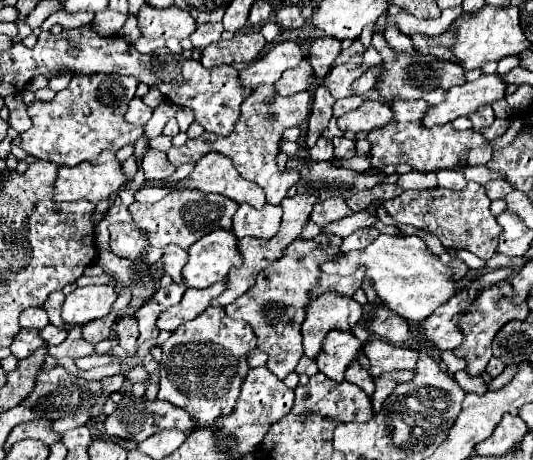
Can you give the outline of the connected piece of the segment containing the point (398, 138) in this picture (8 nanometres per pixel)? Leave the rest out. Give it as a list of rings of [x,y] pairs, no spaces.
[[[395,99],[391,103],[393,107],[393,119],[389,121],[387,127],[371,131],[367,135],[367,141],[371,143],[371,167],[381,169],[389,163],[409,163],[413,169],[417,171],[441,171],[441,169],[455,169],[455,167],[463,167],[459,161],[463,157],[465,151],[473,149],[473,147],[481,147],[485,145],[485,137],[479,135],[477,131],[457,131],[451,123],[441,125],[441,127],[425,127],[421,125],[421,119],[425,117],[425,111],[429,111],[429,103],[421,103],[421,99],[417,101],[401,101]]]

